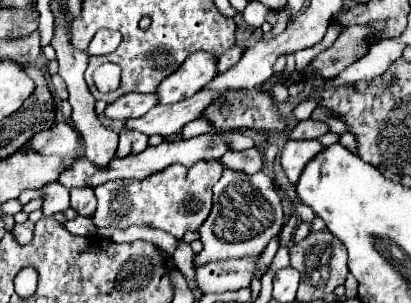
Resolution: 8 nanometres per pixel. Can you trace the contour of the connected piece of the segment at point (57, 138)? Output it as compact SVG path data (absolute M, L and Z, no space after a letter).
M56 123L50 131L42 131L34 135L34 139L22 151L28 151L30 147L34 147L34 151L42 151L44 155L58 153L64 159L76 159L78 141L80 141L80 135L74 131L74 127L70 127L68 123Z

